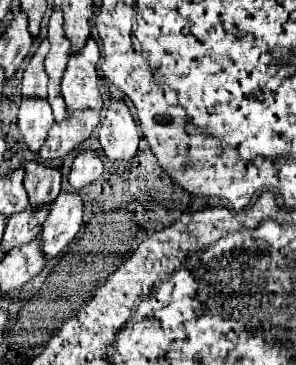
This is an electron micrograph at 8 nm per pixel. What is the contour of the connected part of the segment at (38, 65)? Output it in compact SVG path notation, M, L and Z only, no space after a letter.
M41 40L37 52L29 60L25 74L23 74L23 96L37 96L47 98L47 72L43 68L43 60L49 52L47 40Z

